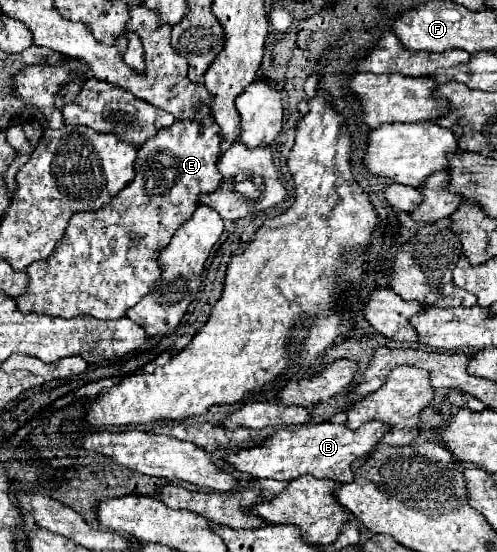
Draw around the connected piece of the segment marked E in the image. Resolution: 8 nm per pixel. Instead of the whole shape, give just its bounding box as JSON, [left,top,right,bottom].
[16,106,222,320]

